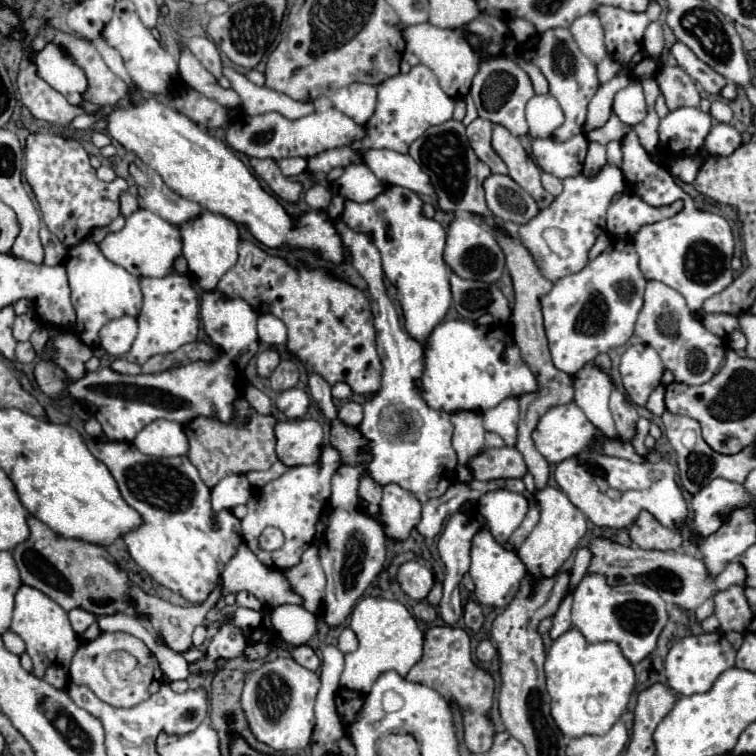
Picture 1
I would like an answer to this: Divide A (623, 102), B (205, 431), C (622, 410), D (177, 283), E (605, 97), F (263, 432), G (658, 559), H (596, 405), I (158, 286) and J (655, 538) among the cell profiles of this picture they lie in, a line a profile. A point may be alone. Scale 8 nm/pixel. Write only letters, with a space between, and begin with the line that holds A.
A
B F
C
D I
E
G
H
J

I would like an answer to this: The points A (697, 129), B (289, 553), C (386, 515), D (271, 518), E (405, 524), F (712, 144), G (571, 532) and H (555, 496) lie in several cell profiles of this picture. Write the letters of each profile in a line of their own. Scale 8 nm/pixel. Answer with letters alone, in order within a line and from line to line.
A
B D
C E
F
G H

